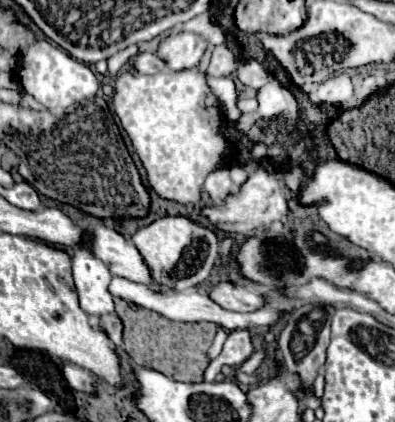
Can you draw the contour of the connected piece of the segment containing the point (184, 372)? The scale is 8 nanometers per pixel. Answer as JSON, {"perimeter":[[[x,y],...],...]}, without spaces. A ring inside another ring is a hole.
{"perimeter":[[[117,298],[115,300],[115,314],[123,322],[123,342],[125,352],[131,356],[131,360],[139,366],[149,366],[151,370],[157,370],[177,382],[201,382],[203,372],[209,364],[207,350],[215,338],[217,326],[213,322],[173,322],[165,316],[145,310],[141,306],[129,306],[127,302]],[[183,362],[193,362],[193,366],[185,366]]]}

